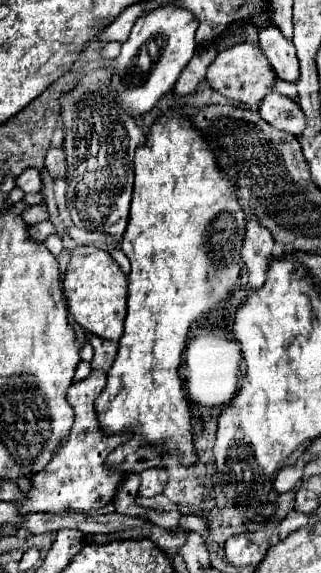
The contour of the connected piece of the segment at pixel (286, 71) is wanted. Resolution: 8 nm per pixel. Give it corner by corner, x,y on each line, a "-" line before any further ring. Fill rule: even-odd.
271,26
259,32
259,46
275,68
277,76
285,82
295,84
299,80
299,64
295,56
295,46
289,42
279,28

